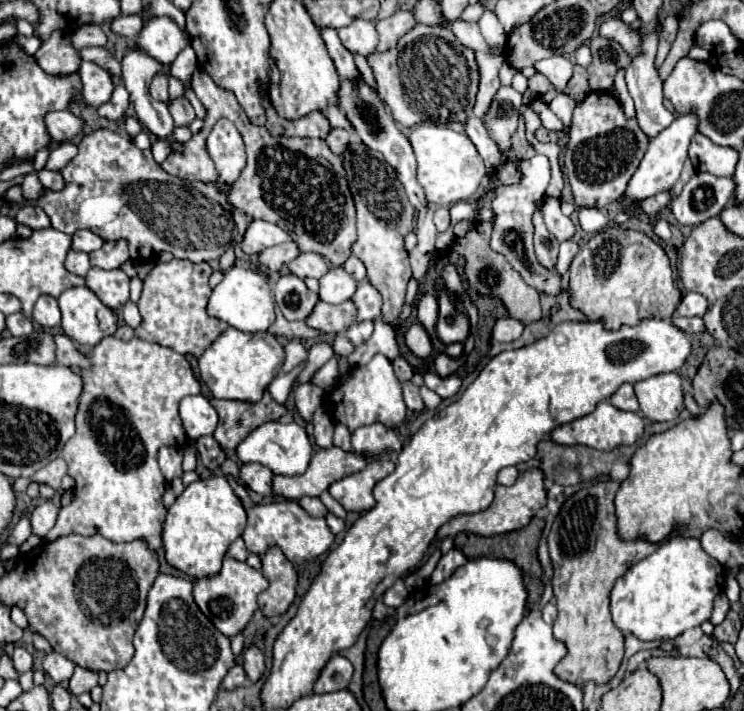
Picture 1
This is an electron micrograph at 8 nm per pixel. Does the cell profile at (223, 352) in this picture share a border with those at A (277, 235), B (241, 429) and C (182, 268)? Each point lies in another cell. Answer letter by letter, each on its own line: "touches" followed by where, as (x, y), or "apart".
A: apart
B: touches (241, 400)
C: touches (212, 343)

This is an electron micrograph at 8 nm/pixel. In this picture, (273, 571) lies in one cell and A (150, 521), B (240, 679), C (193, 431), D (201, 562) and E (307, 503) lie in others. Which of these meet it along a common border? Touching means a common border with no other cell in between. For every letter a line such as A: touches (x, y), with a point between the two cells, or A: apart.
A: apart
B: apart
C: apart
D: apart
E: apart

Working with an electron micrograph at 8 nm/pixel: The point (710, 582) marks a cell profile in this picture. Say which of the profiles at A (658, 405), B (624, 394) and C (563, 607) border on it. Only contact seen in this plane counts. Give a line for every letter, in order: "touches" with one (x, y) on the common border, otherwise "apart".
A: apart
B: apart
C: touches (614, 583)

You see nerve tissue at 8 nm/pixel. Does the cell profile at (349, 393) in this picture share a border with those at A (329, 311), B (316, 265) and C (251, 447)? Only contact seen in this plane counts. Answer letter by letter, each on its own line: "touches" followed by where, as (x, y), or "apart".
A: apart
B: apart
C: apart

